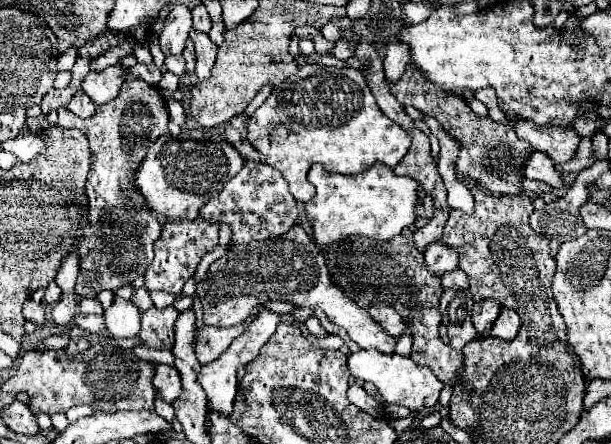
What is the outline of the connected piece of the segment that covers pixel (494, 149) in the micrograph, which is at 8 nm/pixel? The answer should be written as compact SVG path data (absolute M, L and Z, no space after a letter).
M411 63L407 65L407 73L403 73L403 77L391 85L391 81L387 81L387 87L391 89L393 97L401 103L401 105L413 105L417 107L423 115L427 117L435 117L441 127L459 141L461 145L461 153L457 157L455 163L455 171L463 177L463 179L475 179L477 185L481 185L481 189L485 193L491 193L493 197L501 197L501 195L523 195L523 161L527 161L527 157L531 155L531 145L527 145L527 141L519 141L519 137L513 131L513 125L505 125L505 123L495 123L491 117L479 117L471 111L471 107L467 105L467 101L455 93L447 93L445 89L435 89L435 85L427 85L427 81L423 81L423 77L419 77L419 73L415 73L415 69L411 69Z

